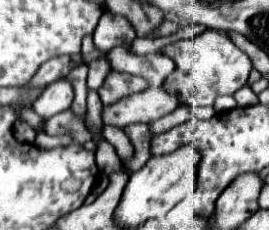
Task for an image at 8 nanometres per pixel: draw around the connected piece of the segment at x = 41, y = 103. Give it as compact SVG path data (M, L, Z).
M55 82L47 90L41 92L41 96L33 102L33 110L43 118L51 118L63 110L67 110L74 100L74 92L69 82Z

